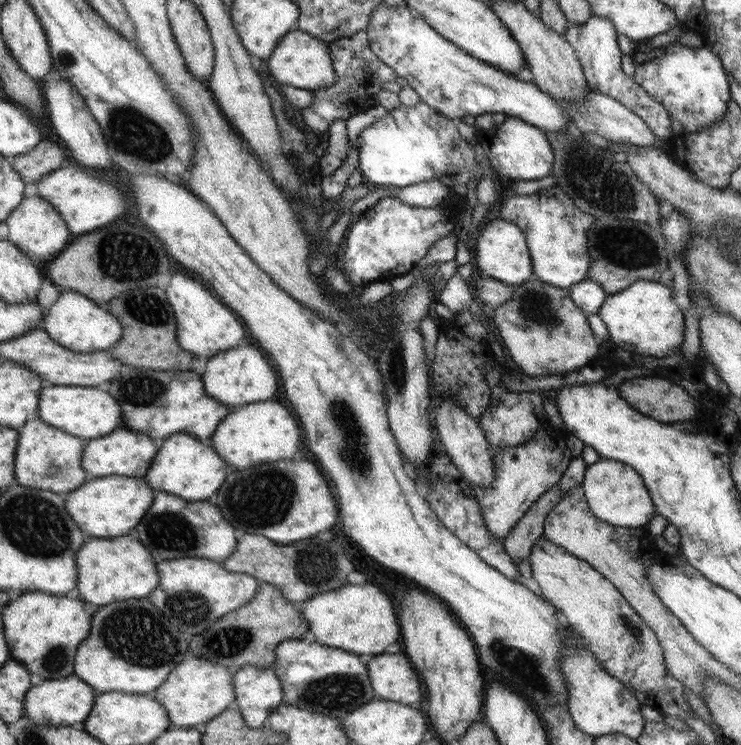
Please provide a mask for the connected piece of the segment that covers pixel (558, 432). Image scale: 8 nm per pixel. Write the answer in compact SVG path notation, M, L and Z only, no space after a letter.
M545 424L535 436L524 444L518 446L507 446L506 448L498 449L494 455L495 463L495 480L491 485L474 485L465 480L471 487L475 499L479 501L482 508L483 519L486 520L487 529L496 538L504 538L514 525L528 512L528 509L544 494L549 488L552 488L560 480L569 462L575 458L570 449L566 445L566 440L570 433L567 429L560 429Z

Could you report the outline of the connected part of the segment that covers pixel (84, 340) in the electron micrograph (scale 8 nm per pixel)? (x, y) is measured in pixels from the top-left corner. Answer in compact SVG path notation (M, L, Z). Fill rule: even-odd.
M61 290L58 300L50 306L48 314L43 318L43 328L52 340L64 348L84 354L107 351L114 347L123 335L123 325L107 311L104 305L98 305L95 301L72 290Z

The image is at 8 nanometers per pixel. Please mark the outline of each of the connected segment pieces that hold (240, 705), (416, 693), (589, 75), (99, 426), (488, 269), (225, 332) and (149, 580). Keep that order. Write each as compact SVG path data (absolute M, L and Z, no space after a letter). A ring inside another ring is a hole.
M244 666L234 674L234 705L250 728L265 726L272 712L282 705L283 684L272 667Z
M382 654L366 659L372 689L382 700L414 706L422 700L420 680L404 654Z
M592 15L584 24L571 24L563 34L579 55L589 88L615 97L616 100L621 101L632 112L635 112L648 125L648 128L652 129L652 133L656 134L658 139L670 140L673 122L668 108L649 94L647 89L642 88L634 79L630 80L630 76L622 72L620 68L622 52L616 41L617 35L618 30L611 20L596 15Z
M44 381L39 394L37 416L46 424L84 440L106 436L123 426L123 410L120 409L119 401L110 396L111 393L98 388L53 385Z
M497 217L486 223L479 233L474 246L474 260L478 269L482 271L482 276L495 278L507 285L522 284L534 278L534 262L527 247L526 233L519 225Z
M174 274L168 286L168 302L172 304L178 321L178 341L180 348L193 354L195 358L208 358L238 346L246 336L246 325L223 303L204 282L186 274Z
M92 538L78 554L78 596L80 600L102 607L104 604L148 596L159 586L158 564L150 549L138 540L116 538Z

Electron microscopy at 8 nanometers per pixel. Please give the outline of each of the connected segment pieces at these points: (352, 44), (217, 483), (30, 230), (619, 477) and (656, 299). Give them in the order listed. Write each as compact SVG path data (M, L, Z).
M366 31L332 41L330 51L331 59L334 61L336 82L326 88L313 90L313 103L301 109L304 124L316 133L328 131L335 120L347 120L377 104L376 96L381 90L380 86L384 82L395 81L398 76L393 68L375 55Z
M191 434L170 435L160 441L159 450L144 476L151 488L196 502L210 498L226 480L226 463L209 441L200 441Z
M38 196L24 198L23 203L12 212L6 223L9 228L7 240L18 245L28 257L35 260L36 264L56 258L57 256L46 256L46 254L60 252L66 244L70 243L70 236L72 236L60 213L56 212L56 209L46 201L46 198L40 199Z
M600 458L599 461L588 465L580 485L591 511L600 520L607 521L608 524L618 527L647 528L648 520L657 514L654 501L651 499L651 493L647 489L647 485L643 483L643 477L640 476L639 472L636 472L635 468L618 460Z
M639 280L626 290L608 294L597 312L608 329L609 338L620 348L636 354L664 357L684 342L684 316L672 300L672 290L659 282Z

